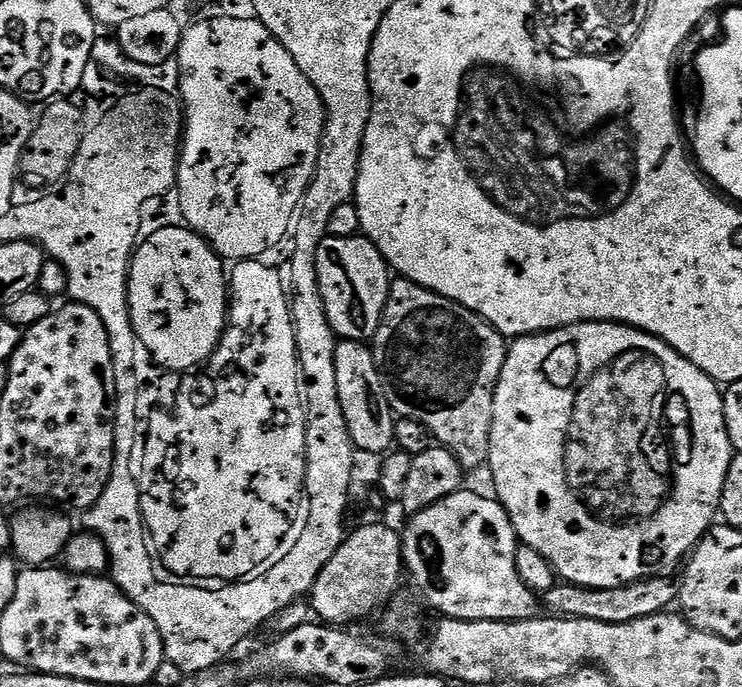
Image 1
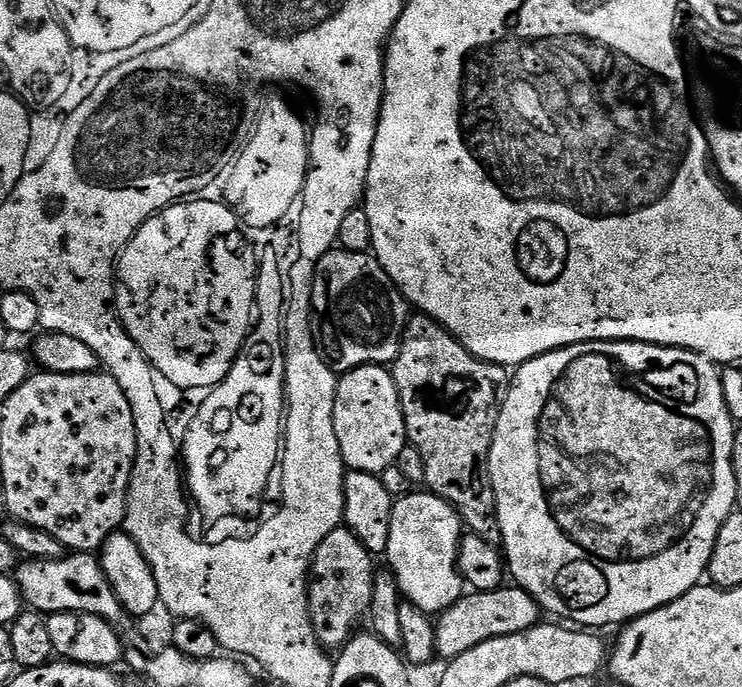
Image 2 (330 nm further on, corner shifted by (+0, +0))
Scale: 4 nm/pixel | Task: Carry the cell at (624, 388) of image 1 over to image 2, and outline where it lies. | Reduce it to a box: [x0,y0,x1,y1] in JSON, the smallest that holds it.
[538,340,716,564]

